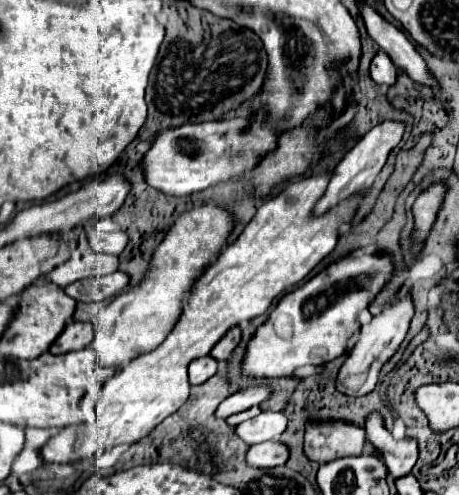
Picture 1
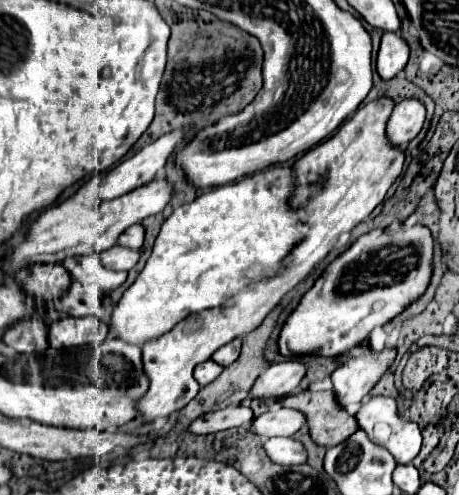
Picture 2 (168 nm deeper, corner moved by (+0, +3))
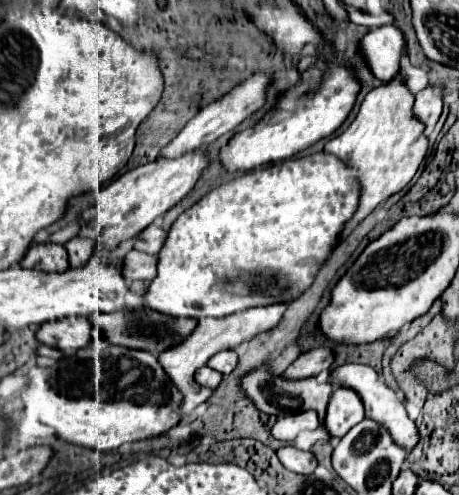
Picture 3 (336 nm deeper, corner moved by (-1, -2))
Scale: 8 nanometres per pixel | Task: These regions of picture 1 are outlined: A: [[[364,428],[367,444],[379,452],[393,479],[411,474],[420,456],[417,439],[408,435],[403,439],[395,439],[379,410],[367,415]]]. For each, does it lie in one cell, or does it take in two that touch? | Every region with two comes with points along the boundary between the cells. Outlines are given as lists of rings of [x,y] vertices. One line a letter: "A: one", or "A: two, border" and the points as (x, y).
A: one

